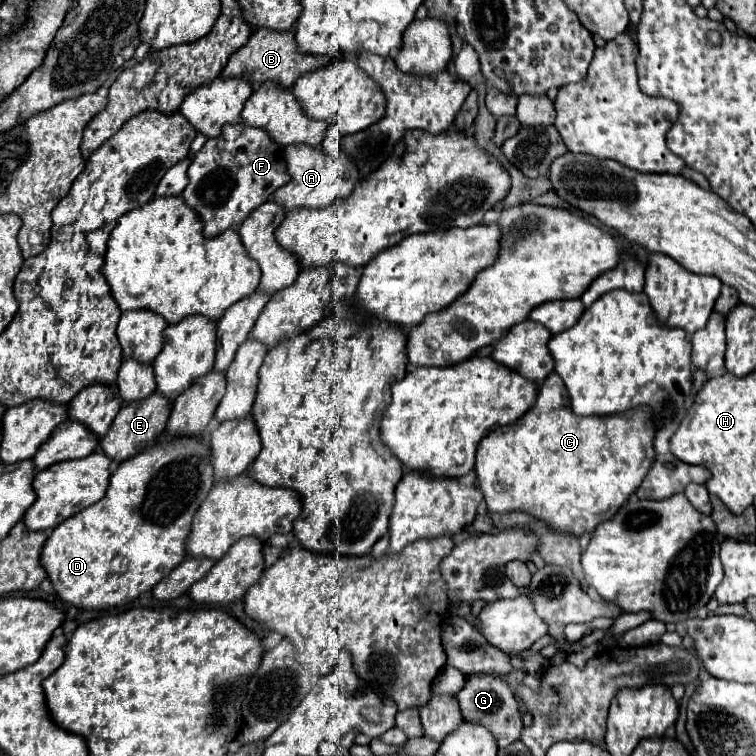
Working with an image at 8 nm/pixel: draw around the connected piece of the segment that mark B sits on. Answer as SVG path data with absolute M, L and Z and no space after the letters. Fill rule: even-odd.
M260 29L260 31L252 33L250 41L244 47L240 47L236 53L232 53L232 57L220 77L242 77L248 83L252 83L254 87L258 87L266 81L274 81L282 89L290 89L298 77L302 77L304 73L322 69L328 63L330 63L328 57L312 57L312 55L298 53L296 43L294 43L294 31L286 31L286 33L274 31L272 33L268 29Z

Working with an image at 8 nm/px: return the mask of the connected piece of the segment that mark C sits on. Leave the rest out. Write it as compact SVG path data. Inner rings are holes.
M550 373L538 389L534 407L524 413L520 421L498 427L490 431L484 441L480 441L474 471L478 489L482 491L490 513L522 511L548 523L548 527L560 535L582 537L584 533L592 533L602 521L612 519L628 497L640 487L654 459L654 425L648 421L648 409L638 407L608 417L578 417L568 405L570 399L562 379L556 373Z

